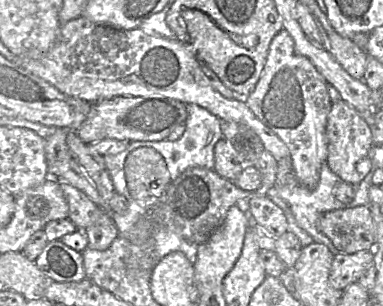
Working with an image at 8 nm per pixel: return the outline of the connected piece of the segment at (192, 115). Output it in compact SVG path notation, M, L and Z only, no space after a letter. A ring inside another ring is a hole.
M196 104L187 105L187 118L184 122L184 133L182 137L186 137L185 142L185 158L182 158L181 174L192 167L202 167L206 169L214 169L214 146L223 137L221 129L221 121L211 112Z

